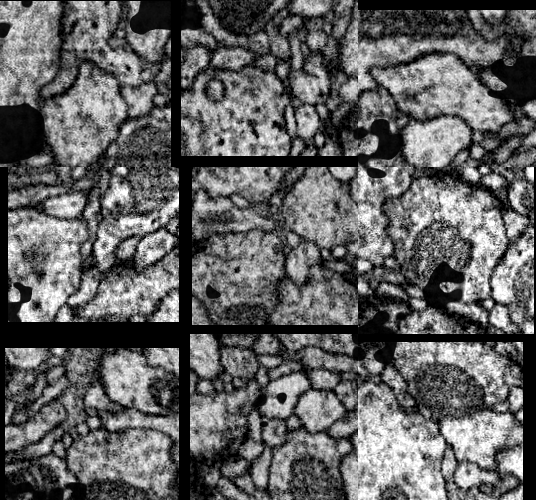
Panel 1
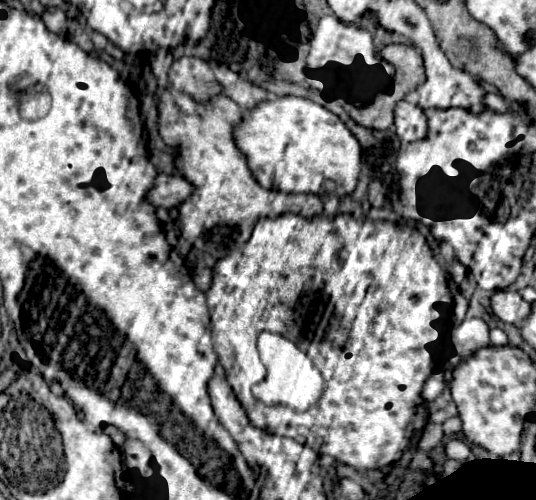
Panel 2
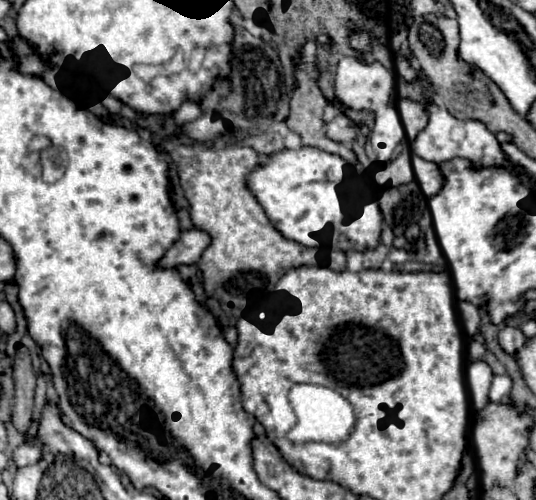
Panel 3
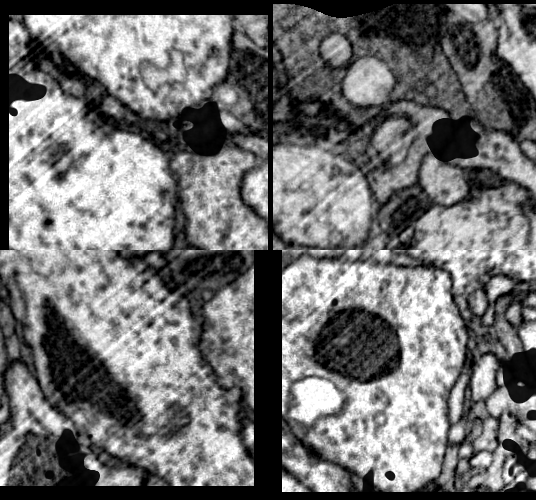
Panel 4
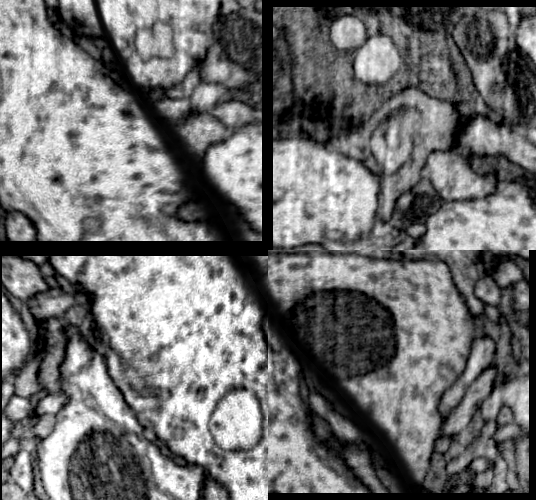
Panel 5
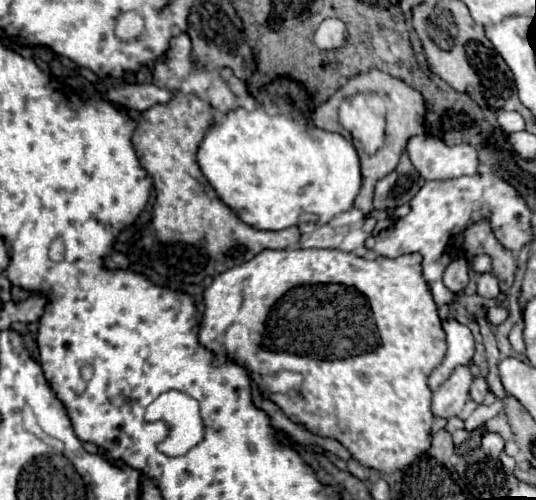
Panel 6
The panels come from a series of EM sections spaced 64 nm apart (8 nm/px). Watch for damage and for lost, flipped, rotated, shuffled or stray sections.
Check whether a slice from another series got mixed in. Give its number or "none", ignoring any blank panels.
1

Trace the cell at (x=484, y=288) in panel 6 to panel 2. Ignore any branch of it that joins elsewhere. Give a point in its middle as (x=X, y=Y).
(x=508, y=305)

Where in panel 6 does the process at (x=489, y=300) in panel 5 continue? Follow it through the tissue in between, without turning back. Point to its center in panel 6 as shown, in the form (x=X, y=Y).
(x=456, y=277)

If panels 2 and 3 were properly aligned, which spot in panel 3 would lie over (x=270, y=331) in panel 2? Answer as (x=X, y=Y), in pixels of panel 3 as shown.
(x=309, y=378)

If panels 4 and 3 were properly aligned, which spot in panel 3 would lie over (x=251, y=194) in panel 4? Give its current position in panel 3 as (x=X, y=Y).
(x=250, y=186)

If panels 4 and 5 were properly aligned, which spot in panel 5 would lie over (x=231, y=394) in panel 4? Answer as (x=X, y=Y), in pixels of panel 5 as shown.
(x=284, y=373)

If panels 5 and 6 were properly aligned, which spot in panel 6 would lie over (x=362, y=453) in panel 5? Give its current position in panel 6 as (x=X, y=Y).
(x=314, y=459)

